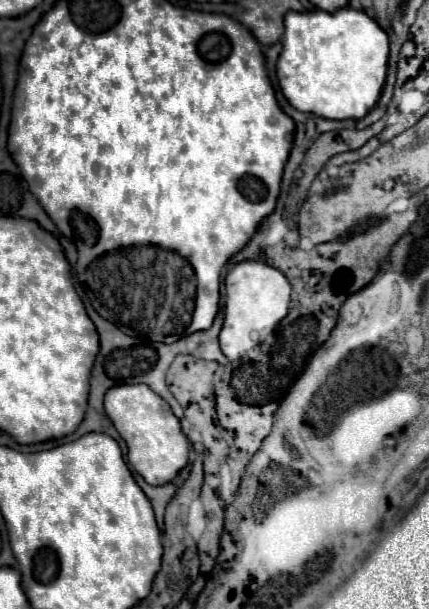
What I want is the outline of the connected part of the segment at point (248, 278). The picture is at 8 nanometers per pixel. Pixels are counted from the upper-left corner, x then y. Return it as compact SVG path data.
M241 261L225 277L225 299L225 323L219 333L219 343L225 357L235 361L271 335L277 323L287 315L291 285L279 269L267 263Z

